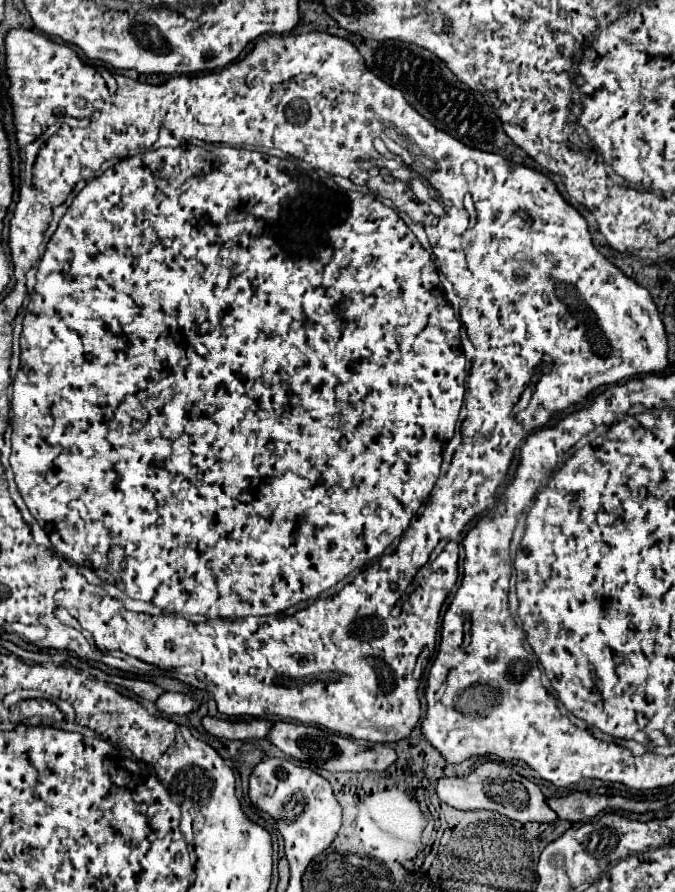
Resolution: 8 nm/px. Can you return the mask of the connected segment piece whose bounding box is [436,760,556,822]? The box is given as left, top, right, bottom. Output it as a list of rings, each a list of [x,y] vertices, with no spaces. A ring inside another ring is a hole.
[[[494,760],[480,764],[468,776],[440,778],[436,784],[436,792],[442,802],[460,810],[478,810],[478,808],[496,810],[502,816],[508,816],[518,822],[554,822],[556,820],[556,812],[548,808],[548,804],[544,802],[542,790],[534,782],[514,772],[508,764],[504,766],[502,762],[494,762]]]

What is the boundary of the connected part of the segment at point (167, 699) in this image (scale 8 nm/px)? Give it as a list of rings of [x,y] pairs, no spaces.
[[[164,692],[156,700],[156,706],[158,706],[158,710],[162,710],[168,716],[174,716],[174,714],[186,716],[194,710],[194,700],[182,692]]]

